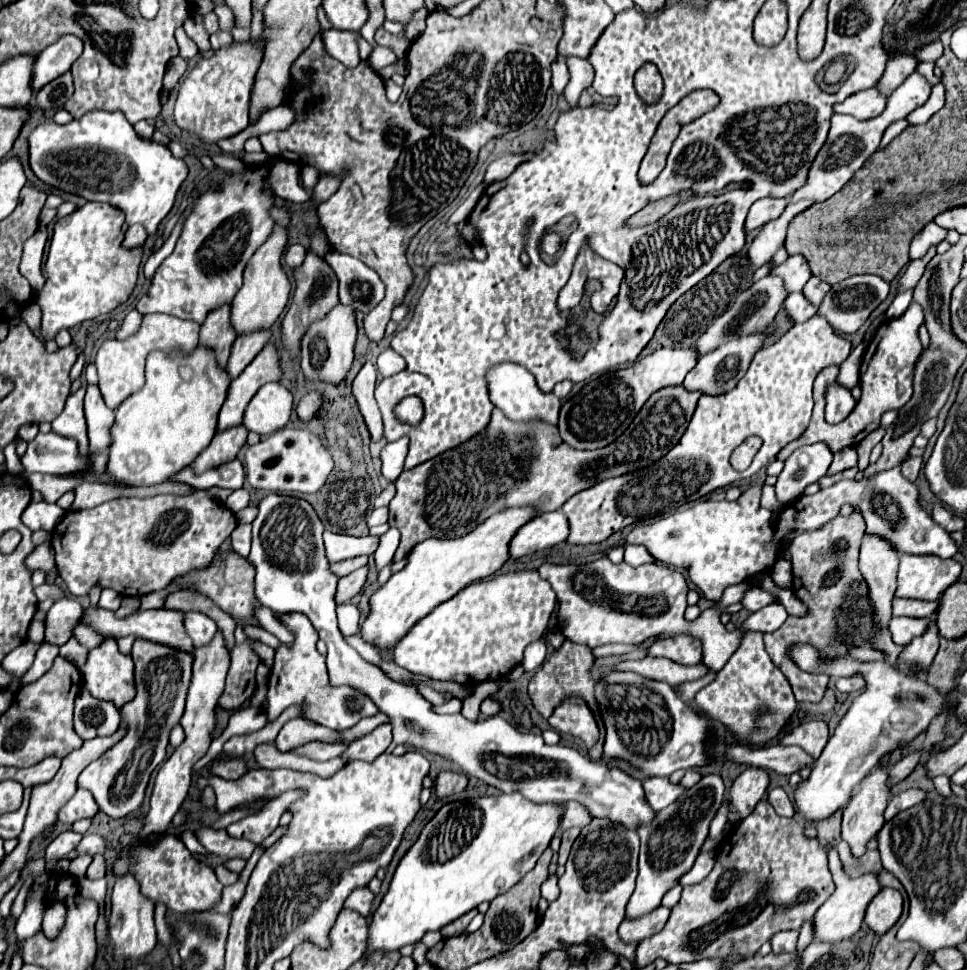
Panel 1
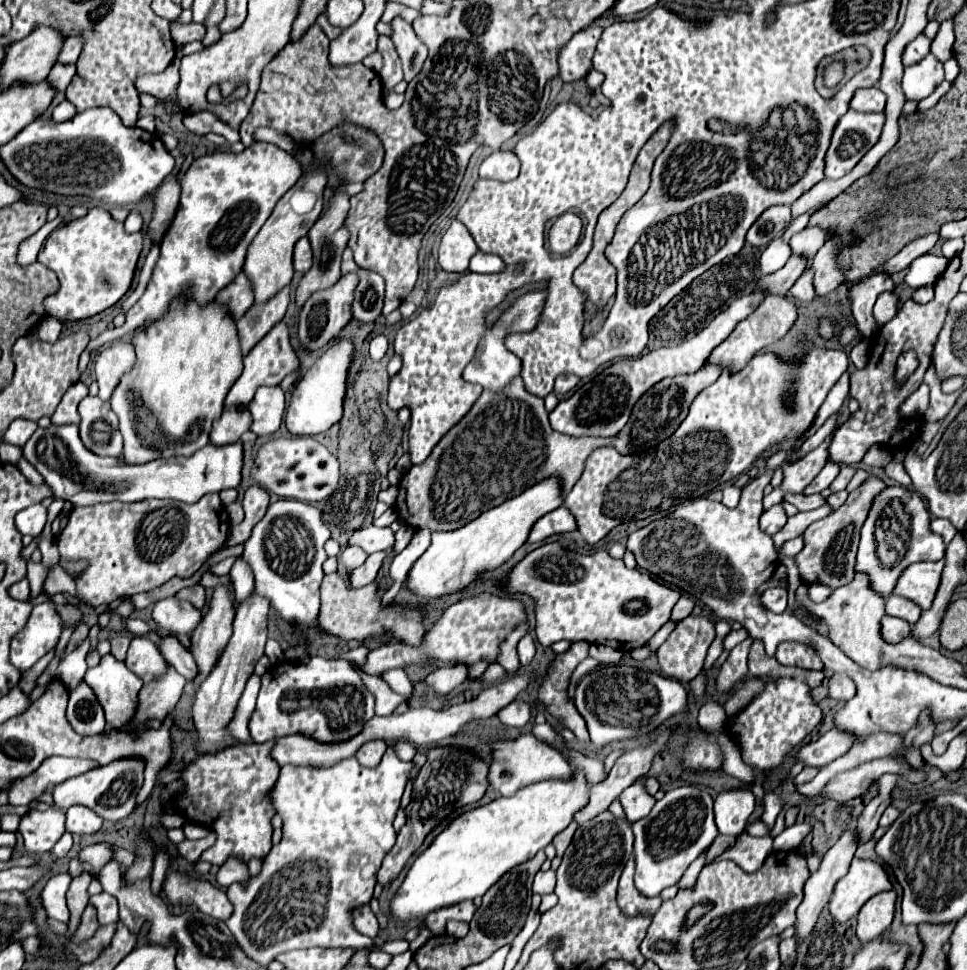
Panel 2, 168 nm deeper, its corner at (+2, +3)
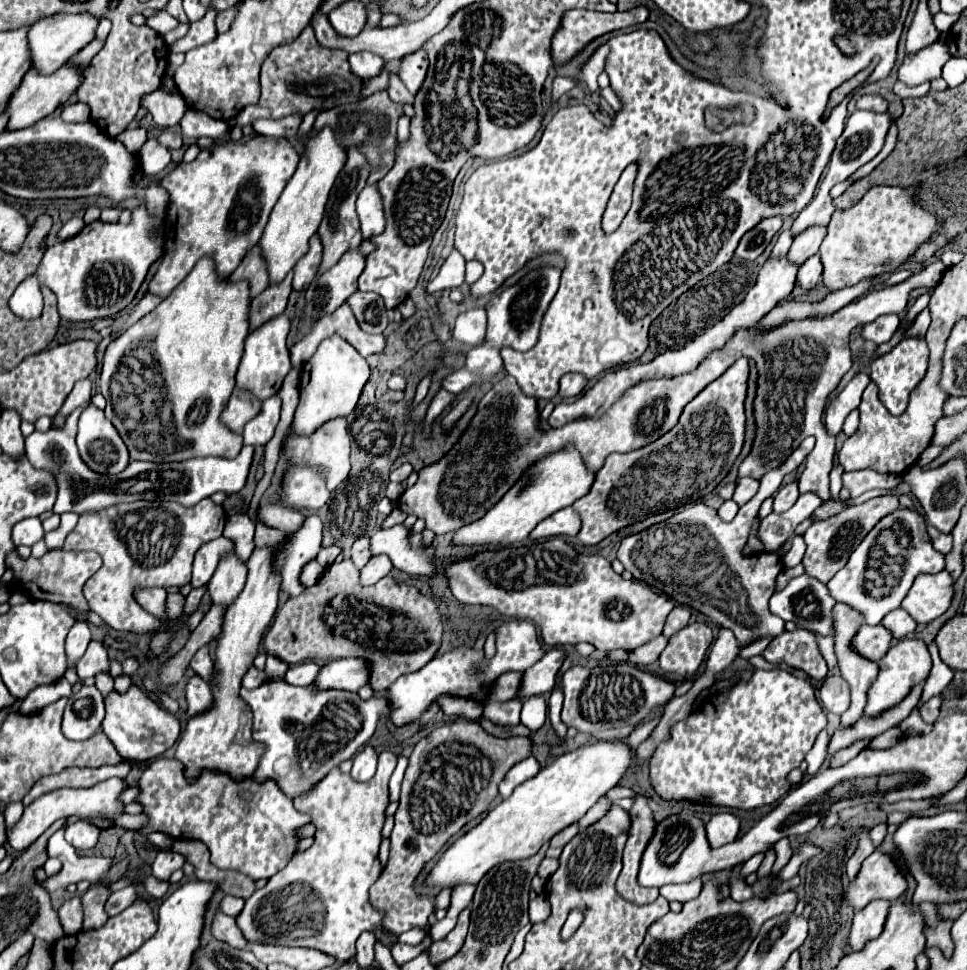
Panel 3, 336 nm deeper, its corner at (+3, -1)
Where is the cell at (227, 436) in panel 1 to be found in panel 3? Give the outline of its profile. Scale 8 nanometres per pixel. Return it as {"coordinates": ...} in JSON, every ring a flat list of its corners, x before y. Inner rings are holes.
{"coordinates":[[234,389,220,419,234,433,242,433,244,425,260,413,260,405,262,405,262,401,258,397,254,397,252,393,246,393,244,389]]}

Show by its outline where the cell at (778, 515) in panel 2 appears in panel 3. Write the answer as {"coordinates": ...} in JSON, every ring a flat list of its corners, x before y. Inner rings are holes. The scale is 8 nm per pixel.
{"coordinates":[[792,479,788,485,784,485,776,495,774,495,774,511,786,511,794,501,798,499,798,485,796,479]]}

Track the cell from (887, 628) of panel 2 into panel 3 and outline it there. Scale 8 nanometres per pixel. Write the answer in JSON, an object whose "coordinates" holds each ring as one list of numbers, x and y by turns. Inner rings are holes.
{"coordinates":[[862,625,852,639,852,649,870,661,880,661,892,643,892,635,882,627]]}

